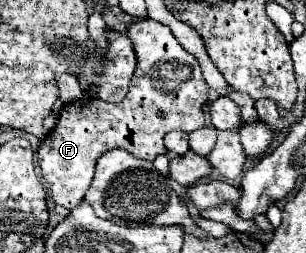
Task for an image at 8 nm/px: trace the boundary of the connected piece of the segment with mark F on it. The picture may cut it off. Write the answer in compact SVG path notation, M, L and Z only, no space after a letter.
M144 18L130 24L126 36L136 52L136 70L126 98L120 104L82 98L64 106L56 128L38 148L42 176L50 184L54 202L70 210L84 198L94 176L96 160L106 150L124 148L152 162L158 154L166 154L162 140L168 132L192 132L205 124L202 109L208 102L208 84L200 72L198 60L178 44L170 28Z

